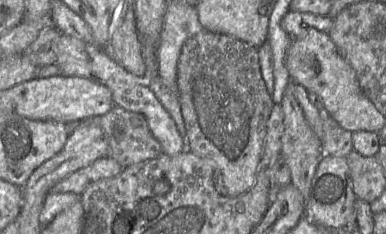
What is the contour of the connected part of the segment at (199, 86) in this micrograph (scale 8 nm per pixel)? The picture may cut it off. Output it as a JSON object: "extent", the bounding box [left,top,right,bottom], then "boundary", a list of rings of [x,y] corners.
{"extent":[177,30,274,197],"boundary":[[[204,30],[188,38],[177,64],[177,87],[189,150],[208,160],[216,171],[216,191],[223,197],[238,197],[254,185],[261,159],[267,122],[274,103],[262,77],[257,49],[228,35]]]}

